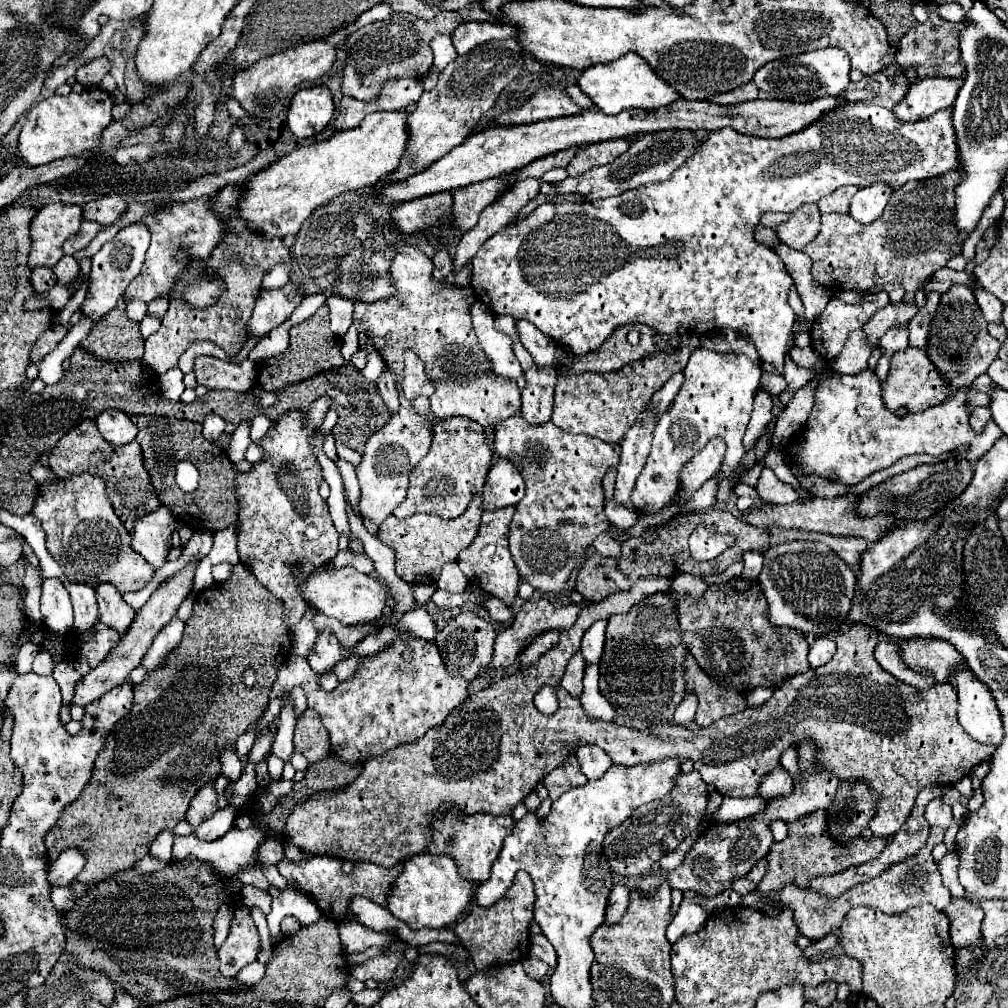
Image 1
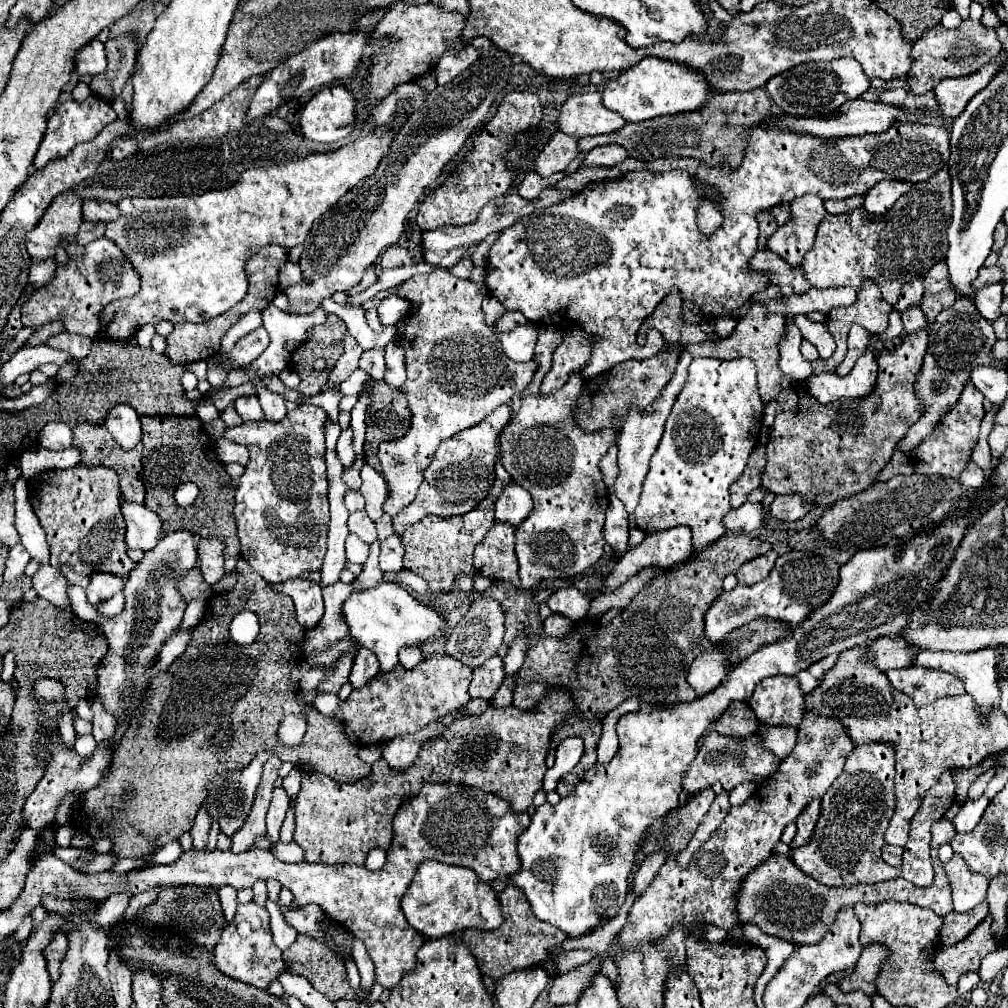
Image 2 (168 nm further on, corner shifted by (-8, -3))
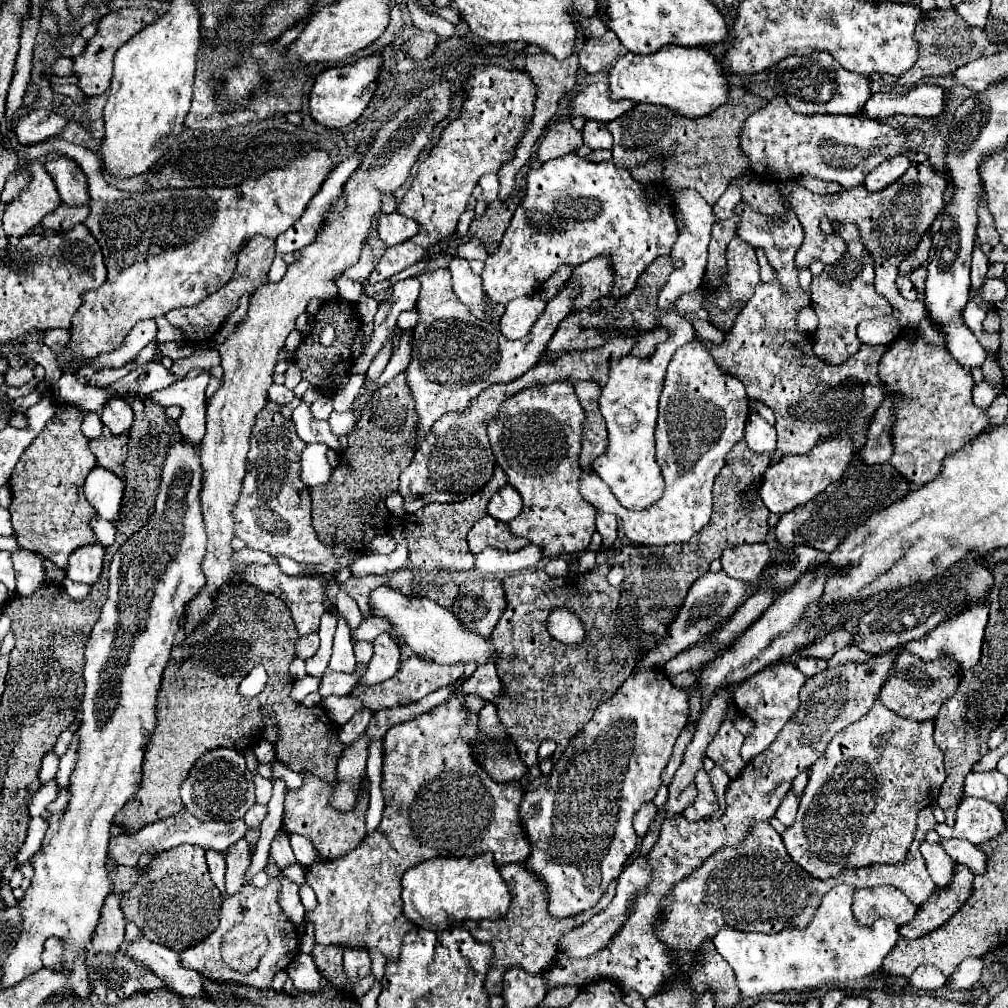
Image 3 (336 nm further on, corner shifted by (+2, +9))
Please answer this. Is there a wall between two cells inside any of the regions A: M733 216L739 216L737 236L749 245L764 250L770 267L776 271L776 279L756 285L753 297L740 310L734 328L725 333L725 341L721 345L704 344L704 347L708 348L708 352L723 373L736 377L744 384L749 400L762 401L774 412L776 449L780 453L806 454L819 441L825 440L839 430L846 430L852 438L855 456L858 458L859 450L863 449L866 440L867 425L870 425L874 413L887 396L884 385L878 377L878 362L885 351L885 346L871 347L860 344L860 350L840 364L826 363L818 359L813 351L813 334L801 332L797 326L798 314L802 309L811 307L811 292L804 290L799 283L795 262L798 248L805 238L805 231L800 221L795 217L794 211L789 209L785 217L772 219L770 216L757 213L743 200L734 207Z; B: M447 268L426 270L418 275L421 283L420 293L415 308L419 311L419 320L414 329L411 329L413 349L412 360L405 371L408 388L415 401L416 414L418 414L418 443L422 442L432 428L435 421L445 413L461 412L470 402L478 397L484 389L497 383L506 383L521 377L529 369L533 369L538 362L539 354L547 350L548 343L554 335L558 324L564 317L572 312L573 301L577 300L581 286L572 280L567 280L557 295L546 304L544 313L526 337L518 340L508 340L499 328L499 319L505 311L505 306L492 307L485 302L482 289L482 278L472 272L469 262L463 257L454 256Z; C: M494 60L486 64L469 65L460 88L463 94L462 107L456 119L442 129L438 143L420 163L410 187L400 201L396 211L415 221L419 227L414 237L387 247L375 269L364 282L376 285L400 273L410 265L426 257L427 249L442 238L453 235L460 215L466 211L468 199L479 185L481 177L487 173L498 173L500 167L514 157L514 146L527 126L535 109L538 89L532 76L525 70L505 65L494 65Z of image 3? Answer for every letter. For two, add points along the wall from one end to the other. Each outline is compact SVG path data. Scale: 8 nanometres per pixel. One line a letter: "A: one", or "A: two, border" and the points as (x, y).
A: one
B: two, border (449, 269), (453, 293), (478, 317), (497, 323)
C: one

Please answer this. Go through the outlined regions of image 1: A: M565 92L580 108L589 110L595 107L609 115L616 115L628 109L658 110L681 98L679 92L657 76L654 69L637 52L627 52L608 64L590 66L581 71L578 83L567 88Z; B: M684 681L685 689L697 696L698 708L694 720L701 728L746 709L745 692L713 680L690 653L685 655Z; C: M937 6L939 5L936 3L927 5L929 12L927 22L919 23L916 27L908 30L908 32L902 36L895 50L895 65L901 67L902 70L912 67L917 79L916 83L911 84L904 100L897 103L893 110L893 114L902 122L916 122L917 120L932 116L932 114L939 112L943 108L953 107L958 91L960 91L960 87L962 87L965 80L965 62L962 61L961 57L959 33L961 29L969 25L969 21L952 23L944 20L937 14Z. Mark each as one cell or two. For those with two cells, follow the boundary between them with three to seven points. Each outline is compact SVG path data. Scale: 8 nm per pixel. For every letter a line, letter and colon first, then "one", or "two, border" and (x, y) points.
A: two, border (578, 83), (579, 87), (591, 100), (593, 106)
B: one
C: two, border (963, 76), (929, 76), (917, 81)

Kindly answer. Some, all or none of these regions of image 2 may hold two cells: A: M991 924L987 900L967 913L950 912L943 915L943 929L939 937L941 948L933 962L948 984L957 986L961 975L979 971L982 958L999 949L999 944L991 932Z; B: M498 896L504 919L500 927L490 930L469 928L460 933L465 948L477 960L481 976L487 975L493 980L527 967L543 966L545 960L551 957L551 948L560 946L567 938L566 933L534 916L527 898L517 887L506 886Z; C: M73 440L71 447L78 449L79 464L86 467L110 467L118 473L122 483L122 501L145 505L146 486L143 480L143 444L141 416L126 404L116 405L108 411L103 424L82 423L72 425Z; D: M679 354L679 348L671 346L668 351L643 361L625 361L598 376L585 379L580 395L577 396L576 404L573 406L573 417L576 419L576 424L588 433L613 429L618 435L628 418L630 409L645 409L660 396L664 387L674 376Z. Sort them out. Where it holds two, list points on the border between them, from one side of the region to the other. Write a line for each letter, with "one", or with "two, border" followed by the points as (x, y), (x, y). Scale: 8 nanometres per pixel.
A: two, border (988, 914), (966, 936), (950, 946), (943, 946), (941, 948)
B: one
C: two, border (103, 423), (112, 438), (124, 449), (132, 448), (140, 441)
D: one

